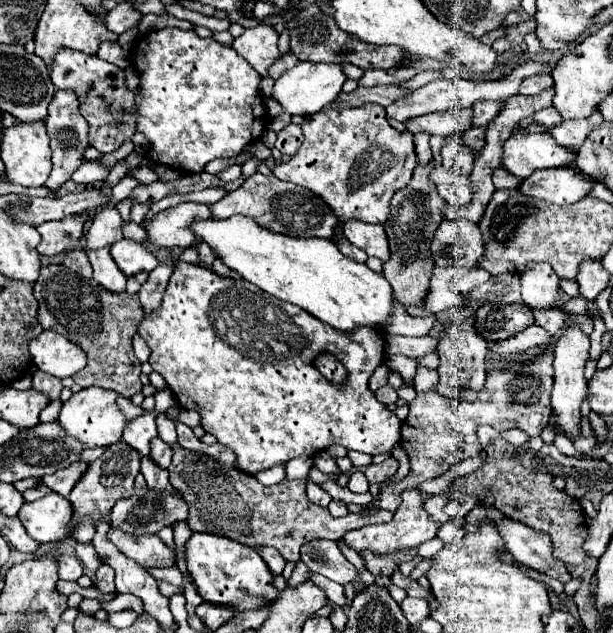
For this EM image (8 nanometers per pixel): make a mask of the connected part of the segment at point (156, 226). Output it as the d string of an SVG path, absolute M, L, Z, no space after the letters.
M179 203L177 207L165 209L153 217L153 221L145 229L149 239L143 245L147 251L153 251L157 247L189 249L195 245L195 235L187 229L187 225L209 217L211 211L207 203Z

